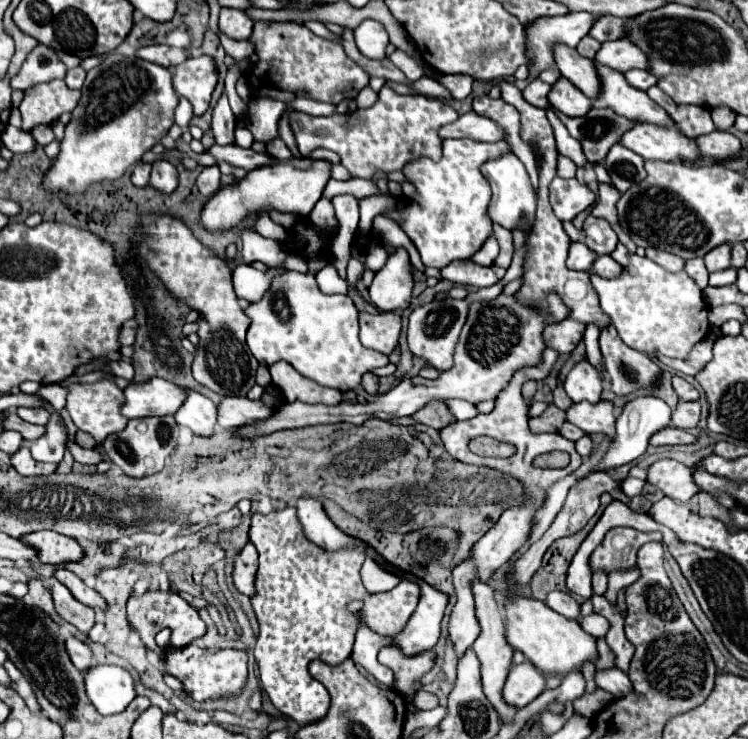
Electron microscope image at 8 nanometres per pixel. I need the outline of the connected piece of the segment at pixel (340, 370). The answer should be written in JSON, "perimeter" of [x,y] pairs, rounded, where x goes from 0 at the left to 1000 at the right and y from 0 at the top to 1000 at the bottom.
{"perimeter":[[[434,348],[412,350],[410,369],[377,367],[366,375],[361,394],[345,407],[332,413],[329,426],[334,442],[329,467],[348,494],[385,488],[401,507],[425,521],[447,524],[459,533],[457,543],[472,543],[477,533],[468,528],[481,521],[487,505],[513,497],[519,483],[489,472],[479,459],[479,418],[465,399],[433,399],[422,386],[421,371],[439,357]]]}

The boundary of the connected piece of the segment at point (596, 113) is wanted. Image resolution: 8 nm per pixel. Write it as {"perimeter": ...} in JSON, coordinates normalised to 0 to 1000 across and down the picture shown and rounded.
{"perimeter":[[[791,145],[781,158],[759,158],[746,147],[741,147],[741,153],[759,172],[762,183],[775,191],[786,221],[805,221],[816,199],[826,194],[826,185],[848,169],[848,164],[826,158],[816,147]]]}

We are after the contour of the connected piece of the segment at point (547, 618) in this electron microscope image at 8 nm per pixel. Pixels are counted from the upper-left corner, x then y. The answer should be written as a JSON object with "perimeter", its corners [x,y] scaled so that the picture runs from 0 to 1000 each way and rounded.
{"perimeter":[[[676,808],[676,865],[687,878],[695,878],[730,913],[754,916],[765,908],[778,908],[781,897],[799,894],[797,865],[783,857],[773,840],[757,838],[738,827],[727,813],[709,808]]]}

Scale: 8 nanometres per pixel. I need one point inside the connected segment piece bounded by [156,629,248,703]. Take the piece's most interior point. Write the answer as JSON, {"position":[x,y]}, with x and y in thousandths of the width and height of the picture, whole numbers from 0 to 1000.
{"position":[275,916]}

